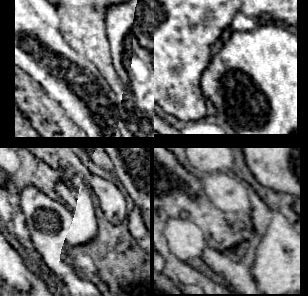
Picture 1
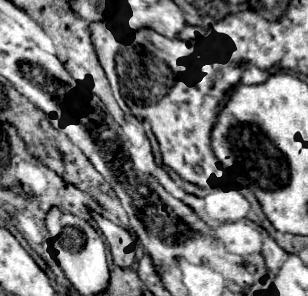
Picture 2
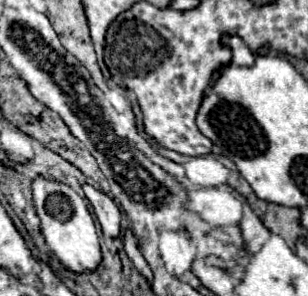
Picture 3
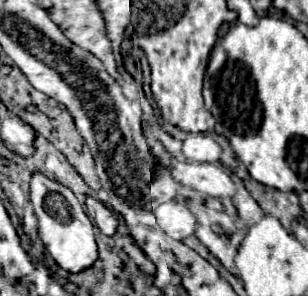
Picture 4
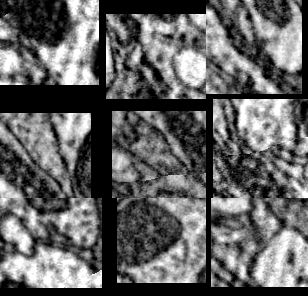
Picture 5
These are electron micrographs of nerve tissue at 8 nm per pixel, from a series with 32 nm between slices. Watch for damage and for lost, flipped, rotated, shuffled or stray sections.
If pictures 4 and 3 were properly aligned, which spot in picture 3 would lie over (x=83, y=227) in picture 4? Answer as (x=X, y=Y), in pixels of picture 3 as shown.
(x=86, y=226)

